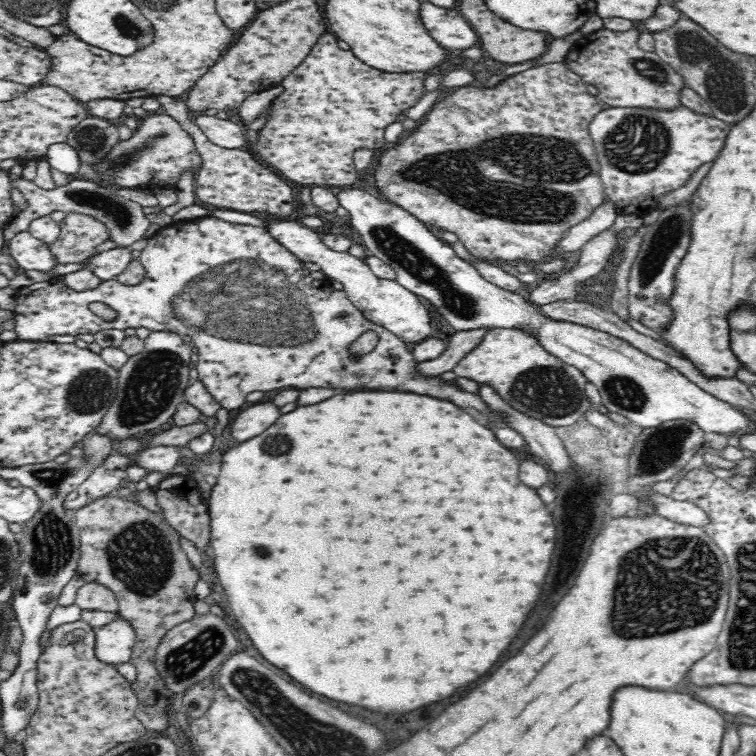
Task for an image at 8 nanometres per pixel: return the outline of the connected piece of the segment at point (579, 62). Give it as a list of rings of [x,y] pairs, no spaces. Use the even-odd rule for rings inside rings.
[[[636,27],[622,32],[603,28],[591,34],[583,35],[580,40],[574,42],[563,63],[567,64],[567,67],[578,76],[581,76],[585,83],[596,86],[599,90],[598,100],[606,102],[608,106],[673,109],[682,105],[679,99],[679,90],[686,85],[683,78],[655,52],[642,50],[636,42],[636,37]]]

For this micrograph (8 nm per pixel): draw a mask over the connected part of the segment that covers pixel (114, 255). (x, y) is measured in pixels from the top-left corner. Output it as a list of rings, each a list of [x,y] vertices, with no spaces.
[[[112,248],[94,256],[88,268],[102,281],[113,280],[126,270],[135,256],[131,248]]]

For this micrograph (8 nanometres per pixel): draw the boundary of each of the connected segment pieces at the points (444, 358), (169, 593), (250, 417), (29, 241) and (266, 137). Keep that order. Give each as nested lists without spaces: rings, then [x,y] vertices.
[[[490,328],[456,331],[454,334],[451,334],[446,351],[442,356],[439,356],[436,360],[418,364],[418,370],[420,370],[422,374],[426,374],[426,376],[434,376],[434,374],[442,374],[442,372],[452,370],[452,368],[460,362],[460,358],[462,358],[464,354],[468,354],[468,352],[474,350],[476,346],[480,346],[481,338],[488,329]]]
[[[111,494],[81,506],[71,513],[80,535],[81,555],[77,574],[85,583],[96,581],[112,590],[119,602],[119,616],[127,620],[136,633],[130,660],[137,670],[136,680],[131,683],[134,695],[138,698],[136,718],[148,731],[166,733],[171,725],[168,712],[173,707],[176,694],[165,688],[163,678],[160,678],[156,670],[156,649],[168,630],[194,618],[194,602],[197,600],[194,586],[200,574],[190,565],[186,553],[180,547],[181,534],[168,524],[161,513],[148,511],[131,498],[122,499]]]
[[[272,401],[249,404],[232,421],[230,428],[232,436],[239,442],[244,442],[253,436],[264,432],[280,418],[280,410]]]
[[[28,231],[18,232],[10,240],[8,248],[10,256],[24,270],[46,272],[58,264],[52,251],[50,251],[50,246],[44,245],[44,242],[40,241],[39,238],[34,238]]]
[[[324,33],[320,38],[318,38],[318,42],[314,46],[312,46],[312,50],[310,54],[306,56],[306,58],[290,73],[280,85],[284,87],[284,92],[277,96],[273,102],[270,102],[270,106],[266,106],[264,111],[269,111],[269,117],[263,128],[258,130],[259,137],[256,141],[256,150],[260,153],[260,156],[264,158],[264,162],[268,162],[274,170],[280,174],[283,178],[286,178],[289,182],[296,182],[298,184],[303,184],[304,186],[344,186],[344,188],[350,187],[354,182],[356,182],[356,169],[353,161],[353,154],[356,149],[364,148],[368,150],[380,150],[380,148],[384,148],[384,144],[386,144],[385,140],[385,128],[391,122],[396,122],[396,120],[403,120],[405,116],[402,114],[404,110],[408,110],[412,108],[412,106],[416,106],[416,103],[422,98],[424,95],[424,80],[427,78],[428,74],[424,72],[382,72],[376,68],[372,68],[372,66],[368,66],[365,62],[358,60],[356,55],[349,49],[343,50],[338,47],[338,40],[336,40],[336,36],[331,33]]]

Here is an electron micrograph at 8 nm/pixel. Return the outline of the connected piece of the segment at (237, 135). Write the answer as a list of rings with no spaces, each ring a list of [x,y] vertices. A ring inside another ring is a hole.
[[[201,114],[192,115],[193,121],[203,130],[210,142],[227,149],[240,149],[248,144],[243,124],[230,119]]]

